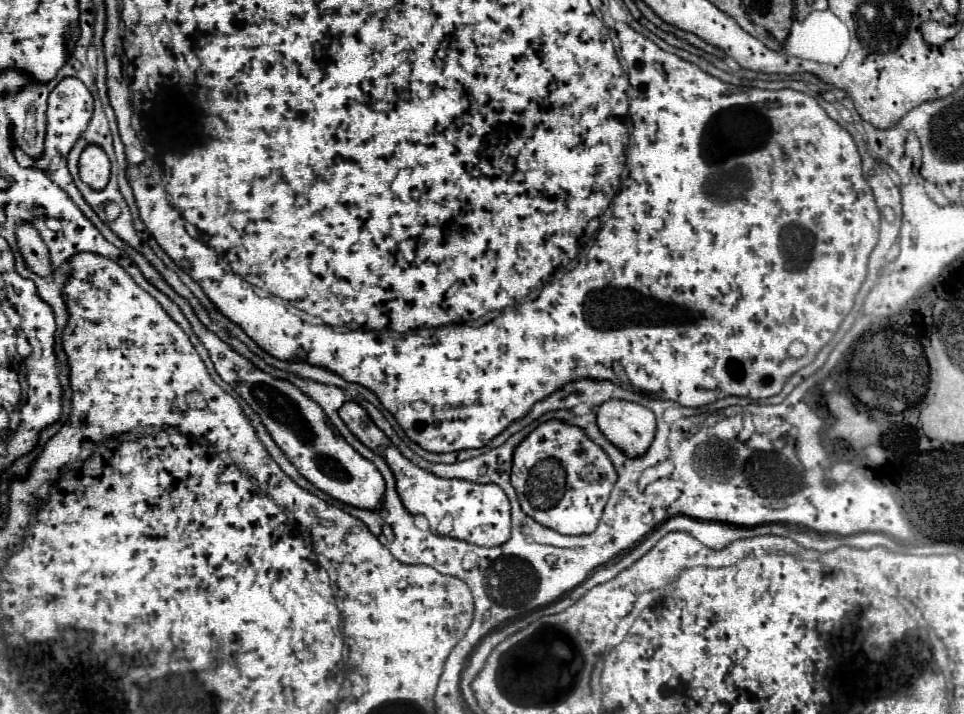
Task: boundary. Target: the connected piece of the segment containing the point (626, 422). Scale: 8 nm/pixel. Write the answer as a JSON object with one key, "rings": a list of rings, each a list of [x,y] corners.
{"rings":[[[608,400],[596,410],[600,432],[612,442],[624,456],[644,456],[656,434],[656,416],[650,408],[624,402]]]}

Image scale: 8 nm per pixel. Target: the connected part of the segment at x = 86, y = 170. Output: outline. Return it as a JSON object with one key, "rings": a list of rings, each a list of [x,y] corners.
{"rings":[[[88,146],[80,156],[80,178],[92,190],[104,190],[110,178],[110,160],[100,146]]]}

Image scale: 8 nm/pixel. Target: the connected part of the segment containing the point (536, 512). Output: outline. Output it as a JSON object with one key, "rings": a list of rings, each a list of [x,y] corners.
{"rings":[[[550,420],[514,450],[510,481],[522,510],[538,524],[566,536],[584,536],[596,530],[616,478],[608,456],[580,428]]]}

